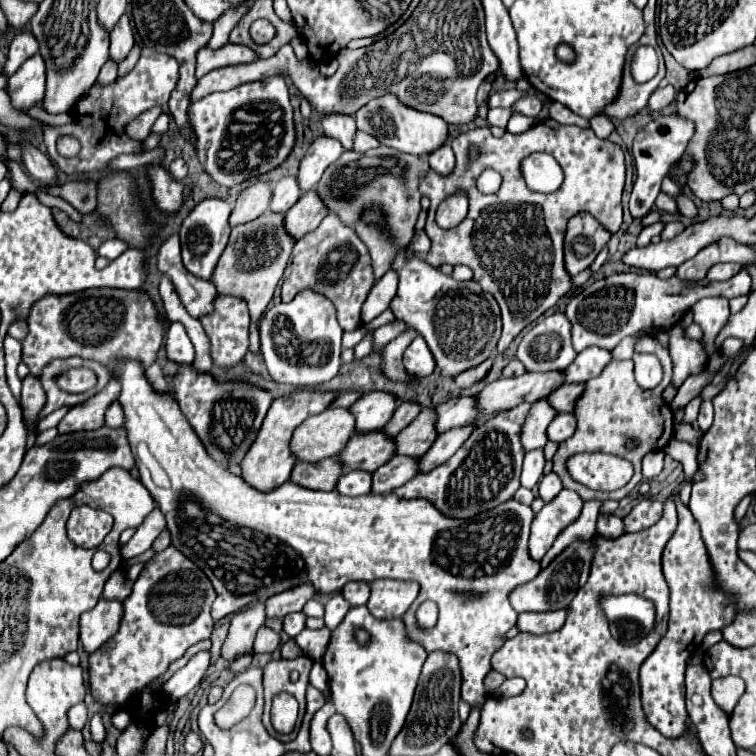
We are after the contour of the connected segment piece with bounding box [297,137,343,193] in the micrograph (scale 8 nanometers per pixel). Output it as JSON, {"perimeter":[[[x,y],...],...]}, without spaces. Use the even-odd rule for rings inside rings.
{"perimeter":[[[319,137],[313,141],[313,145],[309,147],[309,151],[305,153],[299,173],[297,173],[297,183],[301,187],[303,193],[315,189],[315,185],[319,183],[323,171],[337,161],[337,157],[343,153],[341,143],[337,143],[337,139],[331,137]]]}

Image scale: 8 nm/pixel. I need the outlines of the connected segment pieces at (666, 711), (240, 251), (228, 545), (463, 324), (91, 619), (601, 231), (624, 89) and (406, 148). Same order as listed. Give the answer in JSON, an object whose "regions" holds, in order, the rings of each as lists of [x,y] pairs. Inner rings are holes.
{"regions":[[[[675,499],[675,505],[677,505],[677,513],[679,513],[679,523],[677,523],[677,529],[671,535],[669,543],[663,549],[663,561],[661,561],[663,575],[665,575],[665,581],[667,581],[669,591],[671,591],[669,629],[667,629],[665,637],[659,641],[659,645],[655,647],[655,651],[641,665],[641,701],[643,701],[643,709],[645,709],[645,715],[647,715],[649,723],[653,727],[657,727],[659,731],[673,731],[675,729],[673,715],[679,715],[679,731],[685,731],[685,727],[687,727],[685,683],[683,683],[683,679],[685,679],[685,661],[687,661],[687,657],[691,657],[697,651],[697,647],[701,645],[707,631],[721,629],[721,627],[729,625],[733,621],[733,615],[737,615],[737,599],[733,599],[733,595],[721,591],[717,579],[715,579],[715,591],[705,581],[705,577],[713,577],[713,567],[709,567],[709,553],[705,551],[705,543],[701,539],[701,531],[697,527],[697,521],[693,519],[693,513],[679,499]]],[[[267,211],[261,215],[261,219],[255,219],[253,223],[237,225],[231,229],[229,243],[221,259],[217,261],[217,267],[213,269],[211,283],[217,287],[217,293],[243,297],[249,305],[249,313],[251,313],[251,333],[249,333],[251,347],[249,349],[255,355],[259,355],[259,321],[263,313],[267,311],[269,301],[273,299],[273,291],[277,283],[283,277],[293,245],[295,241],[287,235],[283,227],[283,215]]],[[[121,361],[119,371],[121,375],[117,377],[123,383],[119,403],[125,411],[125,429],[137,459],[141,483],[149,489],[167,519],[171,545],[211,579],[217,591],[211,611],[215,621],[241,611],[253,601],[267,601],[271,595],[301,583],[313,583],[317,593],[333,595],[349,581],[371,583],[385,577],[417,581],[421,591],[413,609],[403,615],[409,637],[419,641],[427,653],[445,651],[457,655],[463,673],[461,697],[471,707],[483,707],[489,697],[483,679],[491,671],[491,655],[503,645],[503,635],[517,623],[517,611],[513,611],[509,603],[509,593],[513,587],[535,579],[541,571],[539,563],[531,559],[527,549],[529,529],[535,517],[529,505],[509,499],[509,503],[501,503],[501,507],[483,511],[471,519],[449,519],[427,499],[401,499],[393,493],[345,497],[339,495],[339,491],[311,491],[291,481],[279,489],[261,493],[209,457],[195,431],[189,427],[189,421],[179,411],[177,401],[171,395],[159,395],[153,391],[139,361]],[[237,527],[249,527],[251,531],[259,531],[259,535],[235,535]],[[465,593],[475,597],[465,599]],[[427,599],[435,601],[439,607],[439,619],[433,629],[421,629],[415,625],[415,611],[419,603]]],[[[405,253],[397,255],[393,269],[399,273],[399,289],[391,301],[391,311],[395,313],[395,319],[405,321],[421,333],[441,375],[459,375],[495,353],[501,337],[501,311],[495,297],[483,291],[477,281],[455,281],[451,275],[441,273],[417,255],[405,259]]],[[[97,603],[91,611],[81,615],[81,643],[85,651],[97,651],[107,639],[111,639],[121,623],[123,603]]],[[[577,213],[565,231],[565,269],[571,277],[587,269],[607,245],[611,233],[589,213]]],[[[659,67],[659,73],[647,81],[647,83],[635,83],[629,75],[629,69],[623,71],[623,81],[621,81],[621,95],[617,95],[617,99],[613,99],[613,103],[609,103],[609,107],[605,107],[605,111],[601,111],[601,115],[609,117],[609,119],[629,119],[633,115],[637,115],[641,109],[647,107],[649,95],[657,89],[659,81],[665,77],[665,69]]],[[[383,95],[379,99],[373,99],[367,107],[357,111],[355,119],[357,119],[357,129],[375,135],[383,145],[417,157],[431,155],[437,147],[445,145],[449,139],[449,125],[441,117],[413,111],[405,107],[395,95]]]]}

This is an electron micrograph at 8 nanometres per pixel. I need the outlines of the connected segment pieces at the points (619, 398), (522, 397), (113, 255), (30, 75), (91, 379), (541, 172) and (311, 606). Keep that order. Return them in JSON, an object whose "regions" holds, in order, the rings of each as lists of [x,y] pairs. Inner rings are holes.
{"regions":[[[[645,335],[645,337],[637,339],[635,353],[653,353],[653,355],[657,355],[659,361],[661,361],[661,367],[663,367],[663,381],[655,389],[641,389],[637,385],[635,377],[633,377],[633,361],[631,359],[607,363],[597,379],[591,379],[589,383],[585,383],[585,389],[583,389],[581,397],[577,399],[575,411],[573,411],[573,415],[577,419],[577,429],[575,429],[573,437],[569,437],[565,443],[559,445],[559,449],[553,457],[553,473],[559,475],[565,489],[577,491],[583,501],[591,501],[591,499],[621,501],[633,487],[637,487],[641,483],[641,479],[643,479],[641,459],[645,457],[645,453],[667,447],[667,443],[673,437],[673,411],[669,409],[669,405],[661,397],[663,391],[667,389],[667,385],[671,383],[671,357],[669,357],[669,351],[653,335]],[[629,441],[635,441],[635,447],[627,447]],[[581,451],[613,453],[613,455],[629,459],[635,467],[635,475],[633,475],[631,483],[627,483],[625,487],[621,487],[617,491],[593,491],[593,489],[587,489],[587,487],[575,483],[569,477],[567,469],[565,469],[565,461],[567,461],[567,457],[571,457],[575,453],[581,453]]],[[[557,371],[551,373],[523,373],[521,377],[513,379],[495,379],[489,385],[477,393],[477,409],[479,415],[473,419],[471,425],[477,425],[477,421],[505,411],[513,409],[519,403],[535,403],[537,399],[545,399],[553,389],[563,385],[563,375]]],[[[112,238],[106,240],[105,243],[99,247],[99,255],[101,255],[101,257],[107,257],[109,261],[113,261],[113,259],[117,259],[125,249],[127,249],[125,242],[119,238]]],[[[33,55],[27,59],[21,69],[9,77],[7,95],[11,105],[17,111],[27,111],[35,107],[45,95],[45,63],[41,55]]],[[[71,369],[67,375],[59,377],[57,383],[65,391],[81,393],[81,391],[87,391],[87,389],[91,389],[95,385],[95,375],[89,369]]],[[[533,153],[523,161],[523,175],[525,183],[533,191],[557,191],[559,189],[559,175],[563,175],[559,163],[547,153]]],[[[311,599],[305,603],[301,613],[305,613],[307,617],[323,617],[323,605],[317,599]]]]}

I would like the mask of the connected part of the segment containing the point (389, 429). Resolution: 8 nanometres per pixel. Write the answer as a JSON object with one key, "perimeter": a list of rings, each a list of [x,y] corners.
{"perimeter":[[[399,403],[399,407],[393,413],[393,417],[389,419],[389,423],[381,431],[387,437],[397,435],[401,429],[405,429],[419,415],[419,411],[421,411],[421,407],[417,403]]]}

